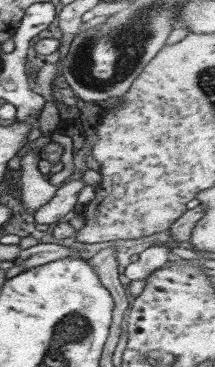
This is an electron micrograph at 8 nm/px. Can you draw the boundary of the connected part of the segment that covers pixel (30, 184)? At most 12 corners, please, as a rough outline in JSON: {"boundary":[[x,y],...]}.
{"boundary":[[20,148],[20,203],[36,211],[54,195],[39,152]]}

